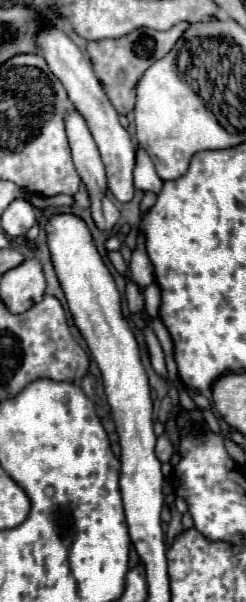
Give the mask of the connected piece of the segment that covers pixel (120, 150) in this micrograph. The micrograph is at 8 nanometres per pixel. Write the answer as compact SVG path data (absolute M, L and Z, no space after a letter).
M43 27L43 33L39 33L39 53L45 57L49 69L55 73L55 77L63 83L67 89L73 105L77 111L85 117L89 131L99 147L103 165L107 169L107 183L109 191L121 201L131 201L135 187L133 187L133 167L135 167L135 145L127 133L127 129L121 127L119 123L119 113L107 99L105 91L101 89L101 83L97 81L91 61L79 51L79 47L61 31L61 29L47 29Z

